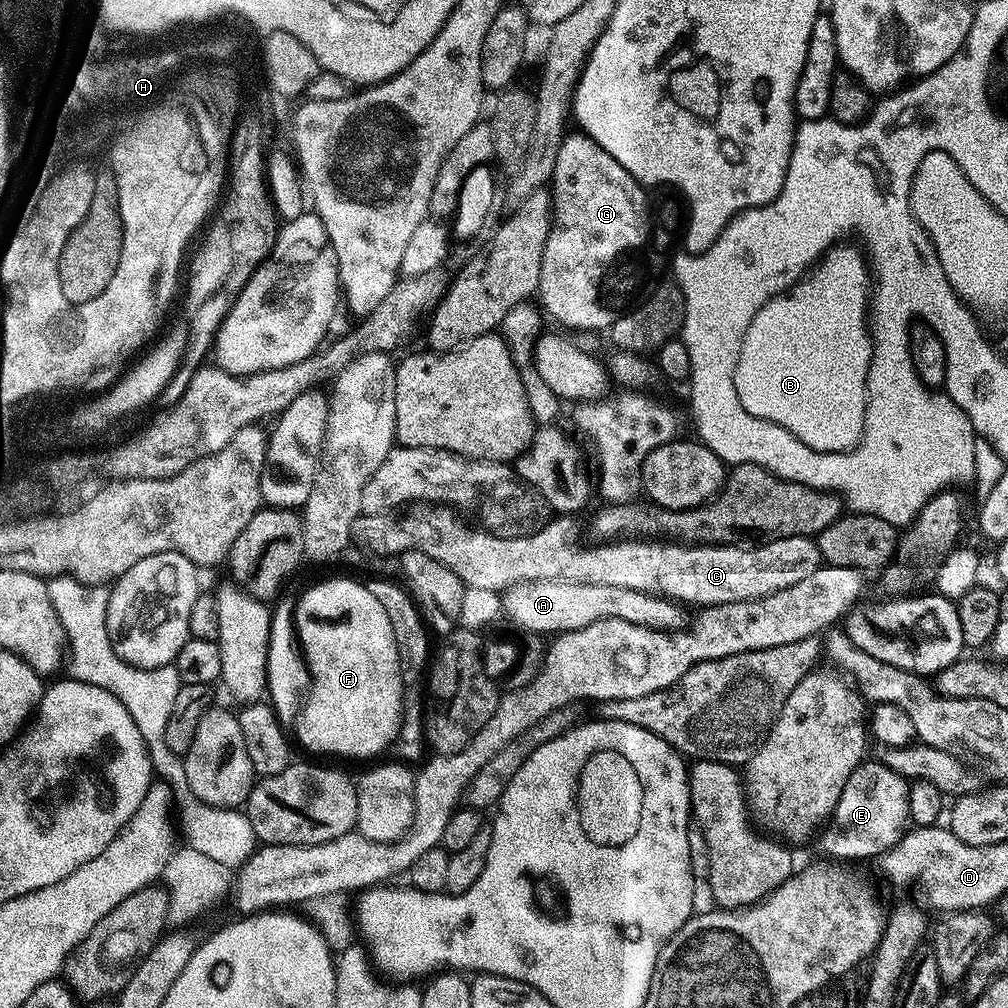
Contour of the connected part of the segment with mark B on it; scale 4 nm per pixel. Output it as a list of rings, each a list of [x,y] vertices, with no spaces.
[[[833,246],[824,253],[818,267],[811,271],[796,287],[787,294],[776,296],[750,322],[746,334],[742,338],[742,346],[738,354],[738,366],[734,370],[734,386],[738,391],[739,401],[747,413],[754,414],[763,420],[773,421],[775,424],[790,430],[795,437],[806,446],[810,446],[819,452],[847,452],[849,448],[856,447],[860,442],[865,424],[865,402],[868,397],[868,371],[872,361],[872,337],[870,324],[866,317],[870,312],[870,268],[866,263],[866,256],[859,247],[844,248],[845,246]]]

